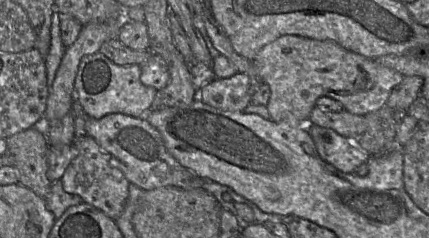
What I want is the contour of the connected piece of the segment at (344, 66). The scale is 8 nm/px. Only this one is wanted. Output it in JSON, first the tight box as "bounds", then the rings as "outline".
{"bounds":[252,35,404,125],"outline":[[[284,35],[265,45],[252,63],[263,84],[270,87],[270,99],[266,106],[270,120],[288,121],[300,125],[309,124],[309,116],[319,97],[329,97],[342,104],[343,109],[356,115],[365,115],[384,106],[392,89],[404,78],[399,72],[379,64],[375,59],[349,51],[333,41],[319,41],[296,35]]]}

